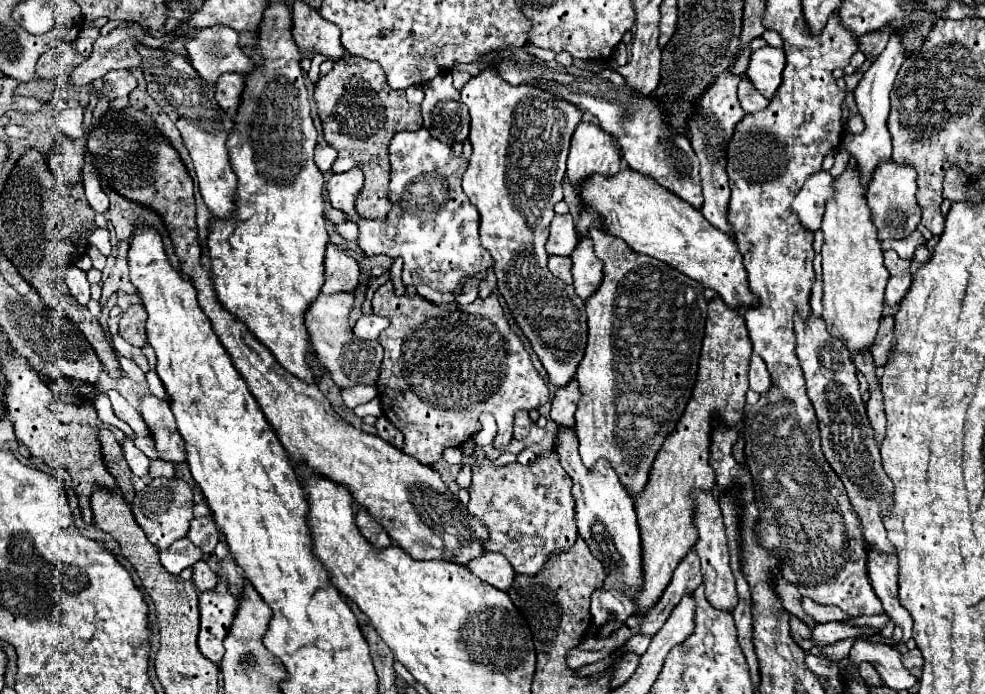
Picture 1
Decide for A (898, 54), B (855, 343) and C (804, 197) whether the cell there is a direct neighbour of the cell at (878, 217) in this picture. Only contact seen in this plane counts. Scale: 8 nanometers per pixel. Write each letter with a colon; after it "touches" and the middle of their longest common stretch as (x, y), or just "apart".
A: touches (875, 171)
B: touches (870, 216)
C: apart

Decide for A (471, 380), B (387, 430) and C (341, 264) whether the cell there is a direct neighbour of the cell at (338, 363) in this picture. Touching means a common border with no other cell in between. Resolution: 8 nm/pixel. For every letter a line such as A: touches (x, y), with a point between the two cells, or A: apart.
A: touches (381, 361)
B: apart
C: touches (337, 294)

